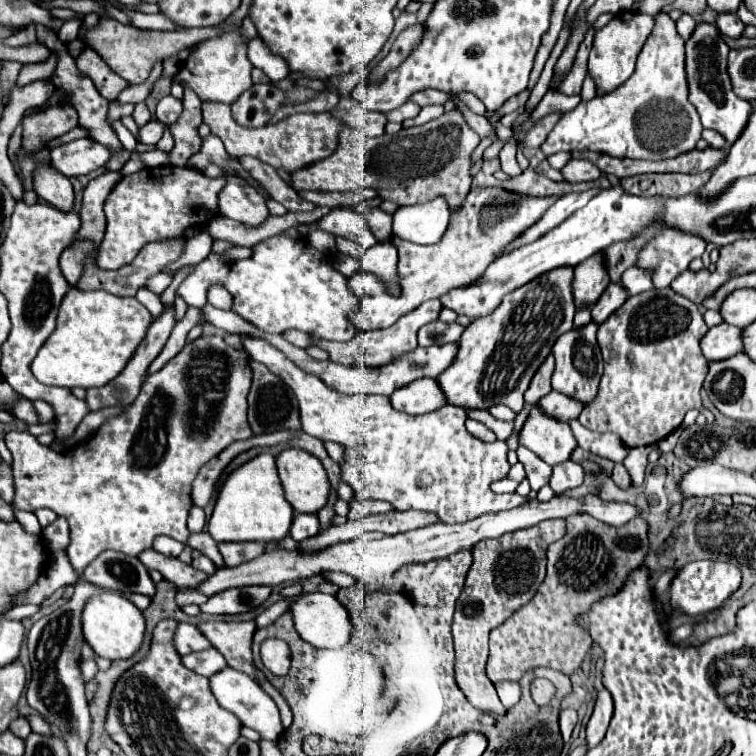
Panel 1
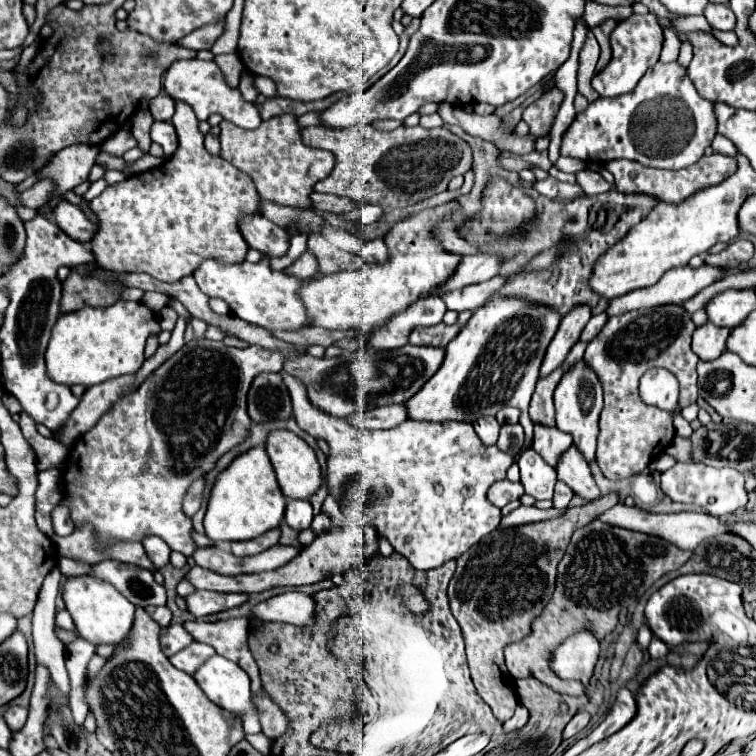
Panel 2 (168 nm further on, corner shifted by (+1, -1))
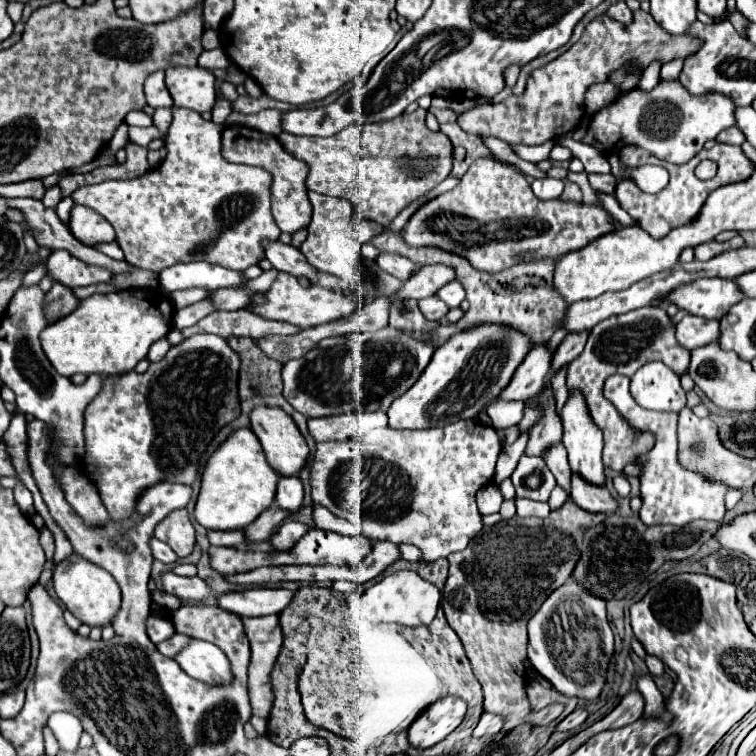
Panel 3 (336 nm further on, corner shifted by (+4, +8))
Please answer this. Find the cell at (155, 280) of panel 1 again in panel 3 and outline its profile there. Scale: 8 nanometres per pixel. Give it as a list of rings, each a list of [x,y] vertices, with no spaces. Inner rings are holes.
[[[65,250],[51,252],[45,264],[45,274],[53,278],[53,282],[65,284],[67,288],[79,288],[79,286],[89,286],[89,284],[99,284],[99,282],[109,282],[111,280],[111,270],[101,268],[101,266],[91,266],[75,256],[71,256]]]

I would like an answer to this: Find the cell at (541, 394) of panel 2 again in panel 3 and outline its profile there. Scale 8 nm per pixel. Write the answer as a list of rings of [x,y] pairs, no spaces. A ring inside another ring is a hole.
[[[543,392],[539,396],[539,402],[543,404],[543,420],[539,424],[535,424],[529,432],[529,442],[527,442],[527,456],[539,456],[543,458],[545,452],[551,446],[561,444],[561,436],[563,436],[563,428],[561,428],[561,420],[555,412],[555,400],[549,392]]]

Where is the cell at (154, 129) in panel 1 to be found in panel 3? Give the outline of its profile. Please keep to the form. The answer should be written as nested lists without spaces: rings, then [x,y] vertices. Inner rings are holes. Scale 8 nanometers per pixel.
[[[159,108],[153,114],[153,124],[165,134],[167,134],[167,130],[171,126],[171,120],[173,120],[173,108]]]

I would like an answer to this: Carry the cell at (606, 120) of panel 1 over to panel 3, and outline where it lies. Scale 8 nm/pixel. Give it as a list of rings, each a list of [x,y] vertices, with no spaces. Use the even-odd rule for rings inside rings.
[[[659,82],[655,90],[641,92],[629,90],[621,98],[593,114],[589,130],[583,138],[585,144],[597,148],[603,156],[617,154],[625,146],[639,146],[665,162],[689,162],[707,140],[735,124],[735,104],[723,94],[691,96],[679,82]]]

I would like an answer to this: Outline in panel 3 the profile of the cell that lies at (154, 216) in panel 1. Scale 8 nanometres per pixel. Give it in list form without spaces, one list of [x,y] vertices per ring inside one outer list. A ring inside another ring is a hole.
[[[173,108],[173,124],[167,132],[167,158],[159,168],[137,180],[109,180],[77,188],[71,198],[75,204],[87,206],[101,214],[117,234],[117,244],[125,252],[125,260],[137,268],[161,272],[179,262],[205,260],[231,270],[257,266],[265,258],[263,242],[277,240],[279,228],[271,216],[271,174],[263,168],[241,166],[221,156],[223,126],[207,122],[189,108]]]

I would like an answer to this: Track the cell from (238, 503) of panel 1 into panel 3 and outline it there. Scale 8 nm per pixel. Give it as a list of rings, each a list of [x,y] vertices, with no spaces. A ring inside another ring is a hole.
[[[239,428],[209,456],[193,516],[207,530],[247,528],[273,502],[277,480],[279,474],[269,466],[257,436],[249,428]]]

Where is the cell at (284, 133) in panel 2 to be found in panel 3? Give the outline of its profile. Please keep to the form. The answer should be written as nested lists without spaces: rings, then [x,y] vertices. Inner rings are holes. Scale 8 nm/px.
[[[229,126],[223,130],[223,158],[235,164],[249,164],[265,168],[273,174],[273,188],[271,188],[271,210],[275,224],[285,234],[295,234],[301,228],[307,228],[311,222],[311,202],[307,198],[305,178],[307,166],[301,160],[295,160],[275,136],[263,134],[245,126]]]

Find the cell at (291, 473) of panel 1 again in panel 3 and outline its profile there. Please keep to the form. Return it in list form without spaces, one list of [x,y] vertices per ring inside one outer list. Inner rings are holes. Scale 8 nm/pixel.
[[[257,406],[249,414],[249,422],[251,422],[251,430],[255,432],[255,436],[259,438],[261,446],[263,446],[263,452],[265,452],[265,456],[269,460],[269,466],[279,476],[299,474],[299,470],[307,462],[309,448],[305,444],[305,438],[299,432],[299,428],[295,426],[293,418],[289,414],[285,414],[281,408],[275,408],[275,406]]]

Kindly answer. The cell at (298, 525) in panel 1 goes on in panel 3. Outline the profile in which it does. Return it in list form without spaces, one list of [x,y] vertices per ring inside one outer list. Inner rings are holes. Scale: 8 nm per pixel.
[[[281,476],[277,482],[277,492],[275,492],[275,502],[285,508],[295,512],[303,504],[303,484],[299,476]]]

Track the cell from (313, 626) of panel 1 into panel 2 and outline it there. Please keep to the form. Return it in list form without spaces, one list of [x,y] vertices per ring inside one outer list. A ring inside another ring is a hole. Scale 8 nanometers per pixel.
[[[288,591],[258,603],[252,609],[252,615],[258,617],[260,621],[282,621],[282,623],[290,623],[290,625],[306,629],[316,625],[318,611],[316,611],[316,601],[312,595]]]

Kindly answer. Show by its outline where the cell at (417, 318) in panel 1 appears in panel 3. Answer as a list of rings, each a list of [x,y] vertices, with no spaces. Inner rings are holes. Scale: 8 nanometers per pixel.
[[[437,296],[419,300],[419,308],[427,320],[445,320],[445,316],[449,312],[447,304],[443,304],[443,300],[439,300]]]

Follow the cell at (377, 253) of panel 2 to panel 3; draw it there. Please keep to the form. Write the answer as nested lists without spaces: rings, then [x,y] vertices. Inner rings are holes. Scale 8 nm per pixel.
[[[379,254],[379,258],[375,260],[385,272],[389,272],[391,276],[395,276],[395,278],[399,278],[401,282],[405,282],[405,280],[409,280],[413,274],[415,274],[415,270],[417,270],[417,266],[411,262],[411,260],[407,260],[407,258],[403,258],[403,256],[397,256],[397,254]]]

